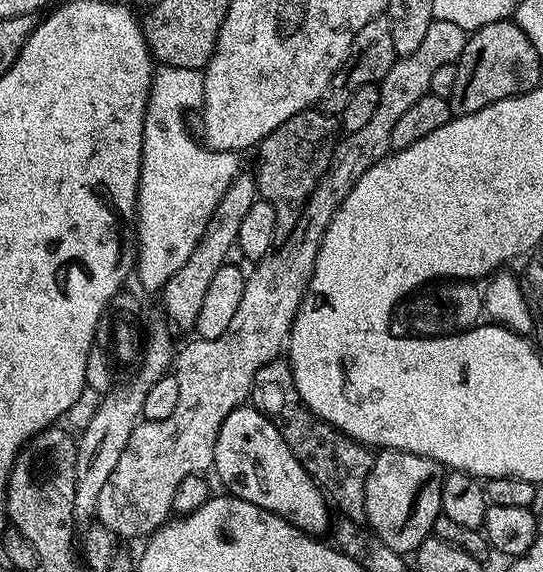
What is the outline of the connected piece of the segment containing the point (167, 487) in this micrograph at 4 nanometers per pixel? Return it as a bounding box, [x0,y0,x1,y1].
[97,20,468,538]

